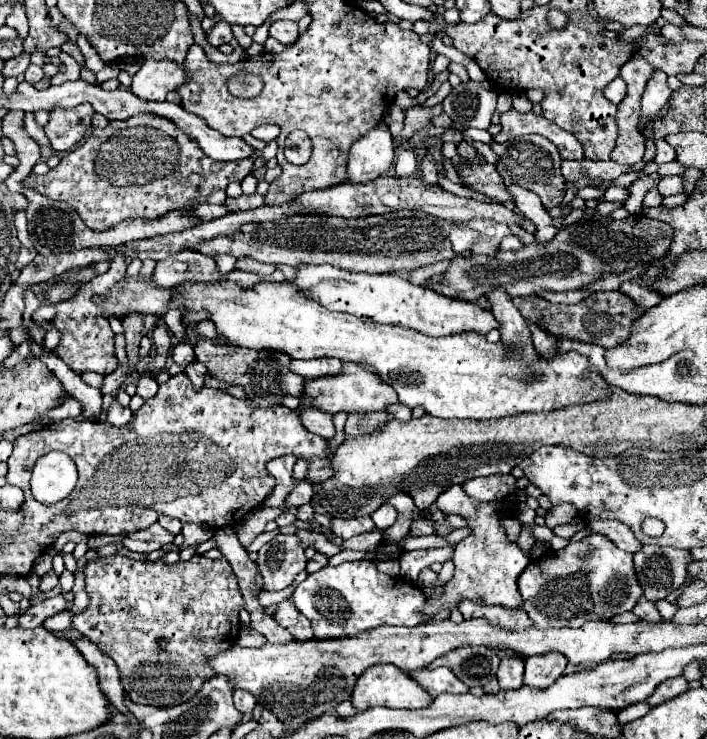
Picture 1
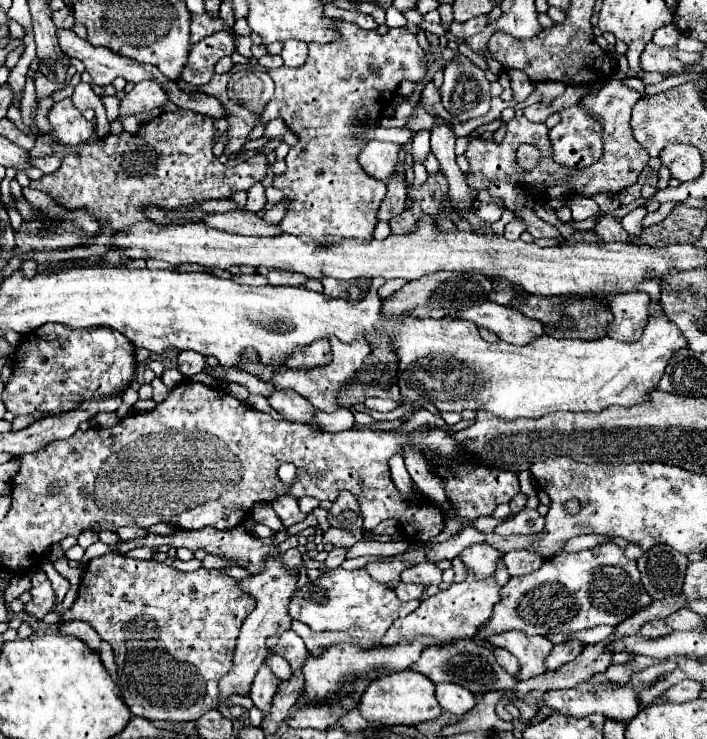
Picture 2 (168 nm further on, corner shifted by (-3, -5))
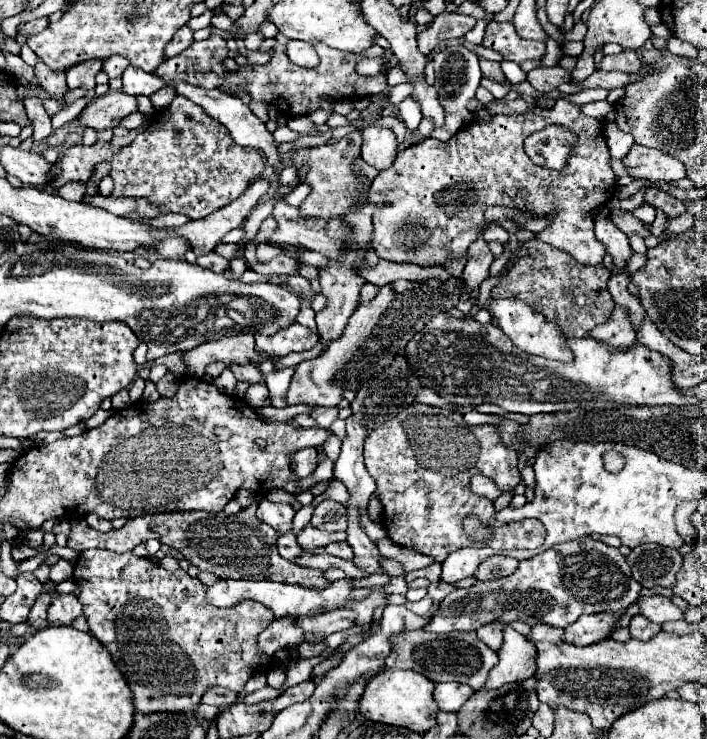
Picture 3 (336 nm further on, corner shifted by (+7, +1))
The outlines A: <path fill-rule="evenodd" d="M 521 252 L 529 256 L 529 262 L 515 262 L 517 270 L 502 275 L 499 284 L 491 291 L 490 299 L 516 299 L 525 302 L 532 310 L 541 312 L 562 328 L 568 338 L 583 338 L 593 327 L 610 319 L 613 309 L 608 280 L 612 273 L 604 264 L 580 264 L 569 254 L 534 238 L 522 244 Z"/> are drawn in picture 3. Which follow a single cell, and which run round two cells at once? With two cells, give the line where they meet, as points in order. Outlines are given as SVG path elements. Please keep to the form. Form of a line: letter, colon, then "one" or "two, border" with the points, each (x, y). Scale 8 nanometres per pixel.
A: one

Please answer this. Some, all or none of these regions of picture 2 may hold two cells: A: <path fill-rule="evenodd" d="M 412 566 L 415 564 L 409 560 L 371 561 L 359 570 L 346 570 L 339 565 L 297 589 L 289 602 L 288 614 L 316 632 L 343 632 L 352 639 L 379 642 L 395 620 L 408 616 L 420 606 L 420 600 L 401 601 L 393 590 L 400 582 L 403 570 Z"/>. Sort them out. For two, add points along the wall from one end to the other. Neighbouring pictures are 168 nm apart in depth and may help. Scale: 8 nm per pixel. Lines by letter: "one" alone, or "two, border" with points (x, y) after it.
A: two, border (364, 568), (376, 579), (392, 589)

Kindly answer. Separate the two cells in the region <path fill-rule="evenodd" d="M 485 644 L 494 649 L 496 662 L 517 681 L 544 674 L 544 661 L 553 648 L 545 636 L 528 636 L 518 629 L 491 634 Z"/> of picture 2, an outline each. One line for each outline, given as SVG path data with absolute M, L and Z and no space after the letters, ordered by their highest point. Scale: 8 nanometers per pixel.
M518 629L491 634L486 638L485 644L492 648L508 650L517 657L520 666L517 681L544 674L546 672L544 661L553 648L553 644L545 636L528 636Z
M493 648L494 649L494 656L496 662L502 666L503 669L507 671L509 676L516 678L520 671L520 666L517 661L517 657L513 656L508 650L503 648Z

